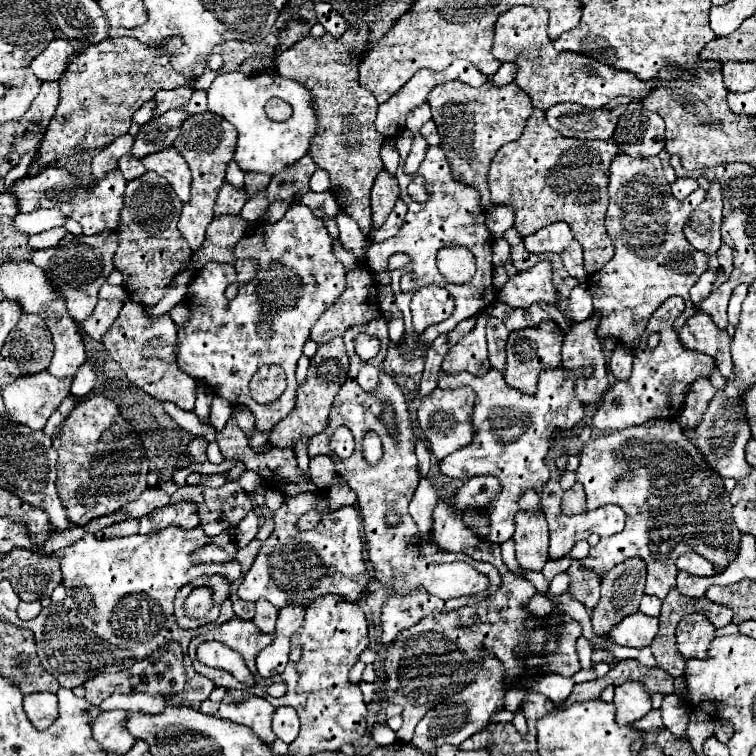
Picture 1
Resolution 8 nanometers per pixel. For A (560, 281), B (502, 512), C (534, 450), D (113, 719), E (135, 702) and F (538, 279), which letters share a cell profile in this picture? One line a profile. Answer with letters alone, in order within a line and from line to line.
A
B C
D
E
F

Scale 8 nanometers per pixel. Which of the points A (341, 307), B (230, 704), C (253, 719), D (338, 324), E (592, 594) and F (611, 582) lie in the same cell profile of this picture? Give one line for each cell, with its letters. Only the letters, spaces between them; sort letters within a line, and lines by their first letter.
A D
B C
E
F

